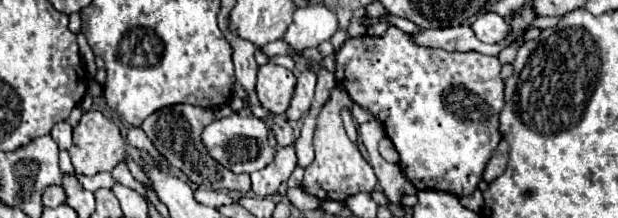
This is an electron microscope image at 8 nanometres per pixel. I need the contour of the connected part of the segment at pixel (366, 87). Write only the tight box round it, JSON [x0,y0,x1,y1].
[336,25,504,197]

